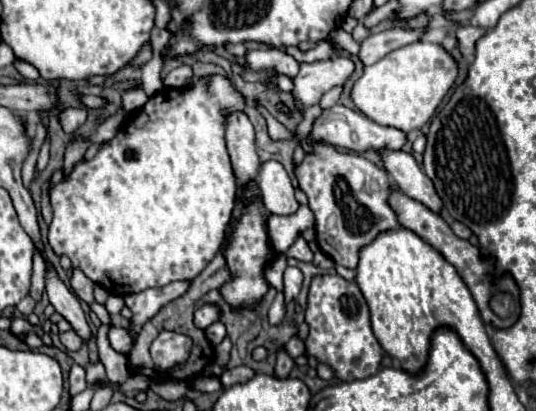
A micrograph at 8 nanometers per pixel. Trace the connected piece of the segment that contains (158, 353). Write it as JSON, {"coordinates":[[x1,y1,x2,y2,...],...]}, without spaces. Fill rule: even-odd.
{"coordinates":[[162,332,158,334,158,338,152,342,152,360,154,364,162,370,162,372,168,372,170,368,186,362,188,354,190,354,190,348,192,348,192,340,184,334,178,334,178,332]]}

